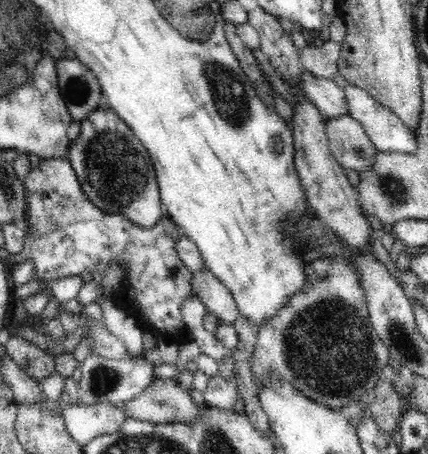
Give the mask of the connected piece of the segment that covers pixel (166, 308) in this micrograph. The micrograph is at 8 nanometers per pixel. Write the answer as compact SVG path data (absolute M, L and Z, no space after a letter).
M67 157L41 158L39 165L30 170L23 182L26 226L19 259L30 258L35 273L45 281L52 281L78 275L84 269L104 271L108 261L116 257L130 267L124 289L134 285L136 291L134 307L130 301L126 312L134 313L134 320L140 325L150 325L156 333L168 335L168 341L178 345L192 341L182 333L184 320L180 304L194 294L191 287L193 273L176 253L176 240L183 233L168 216L152 227L140 227L126 216L107 213L88 199Z

